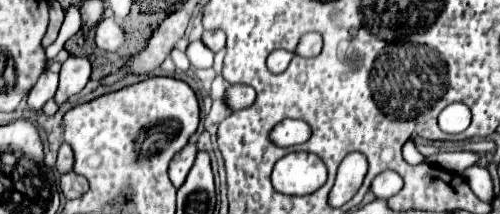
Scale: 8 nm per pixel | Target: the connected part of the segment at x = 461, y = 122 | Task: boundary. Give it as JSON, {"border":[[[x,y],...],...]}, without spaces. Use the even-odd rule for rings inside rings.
{"border":[[[456,102],[446,106],[440,116],[438,116],[438,124],[440,130],[450,132],[450,134],[458,134],[466,130],[471,123],[471,111],[462,102]]]}

